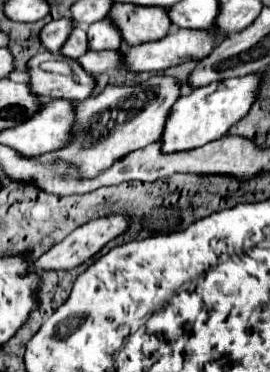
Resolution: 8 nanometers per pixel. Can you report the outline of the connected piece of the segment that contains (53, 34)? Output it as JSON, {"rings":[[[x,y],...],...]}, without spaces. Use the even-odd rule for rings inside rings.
{"rings":[[[61,18],[61,20],[53,20],[49,24],[45,24],[41,28],[41,46],[49,52],[59,52],[61,44],[67,40],[69,32],[73,28],[73,22],[69,18]]]}

